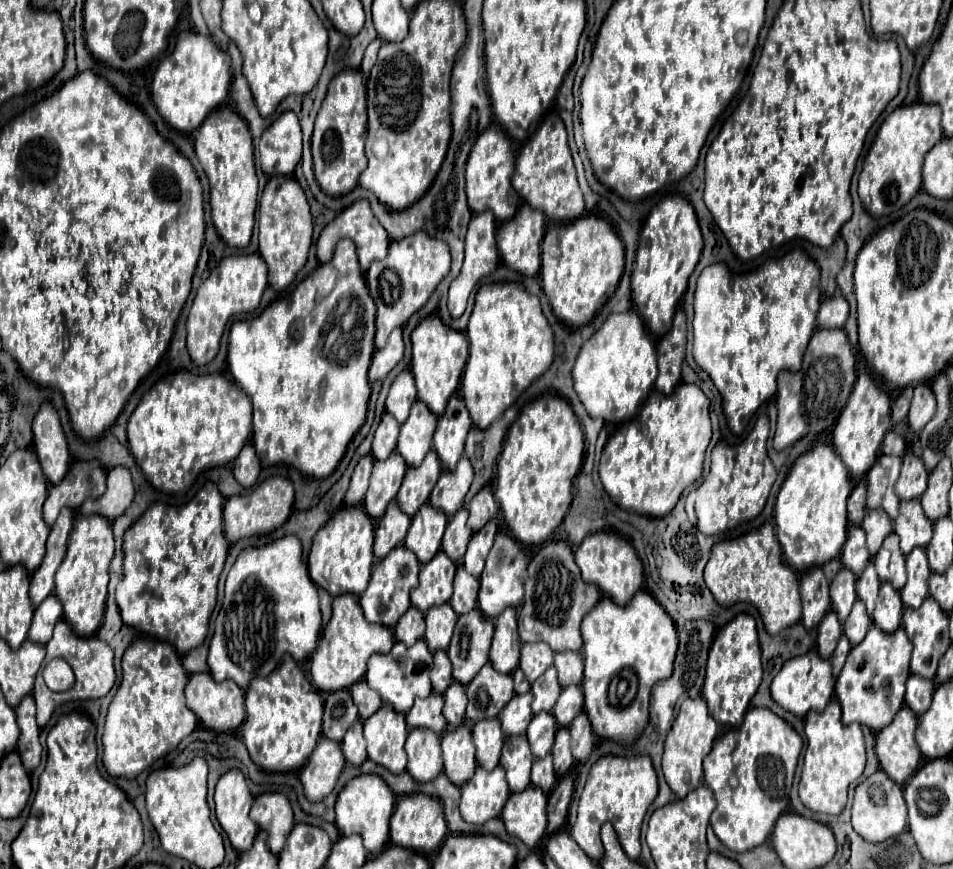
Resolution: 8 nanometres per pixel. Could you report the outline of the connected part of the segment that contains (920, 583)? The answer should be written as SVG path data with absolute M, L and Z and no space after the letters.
M918 547L910 555L906 555L906 573L908 573L908 581L900 591L902 603L906 607L916 609L928 597L928 577L932 573L932 569L928 567L928 559L924 555L924 549Z

